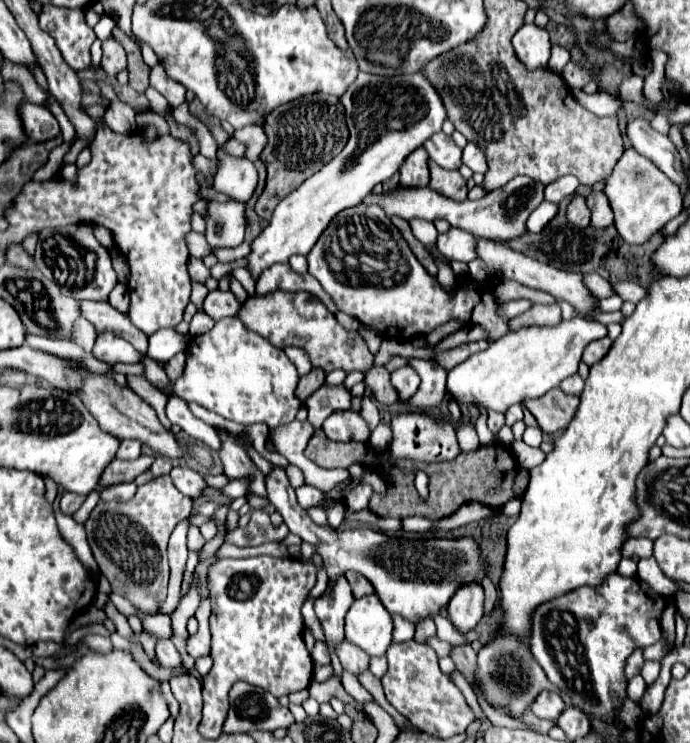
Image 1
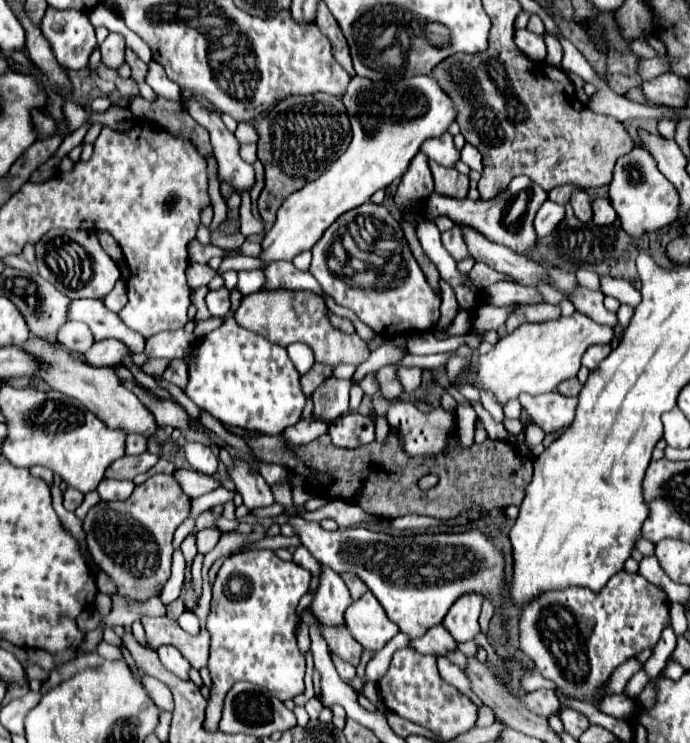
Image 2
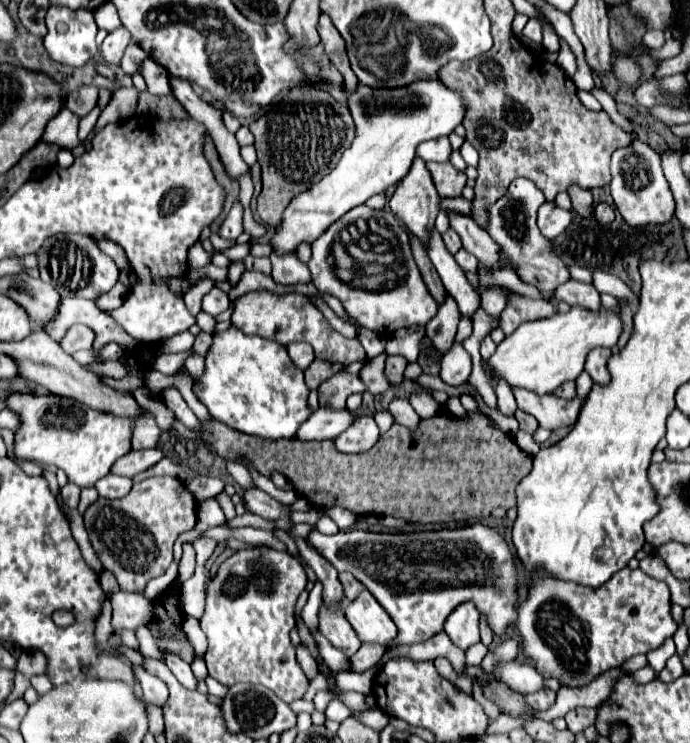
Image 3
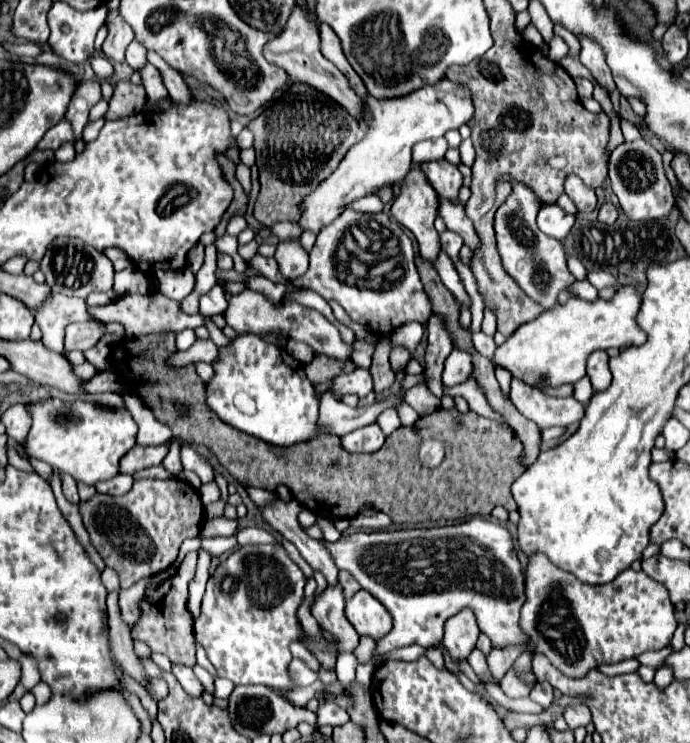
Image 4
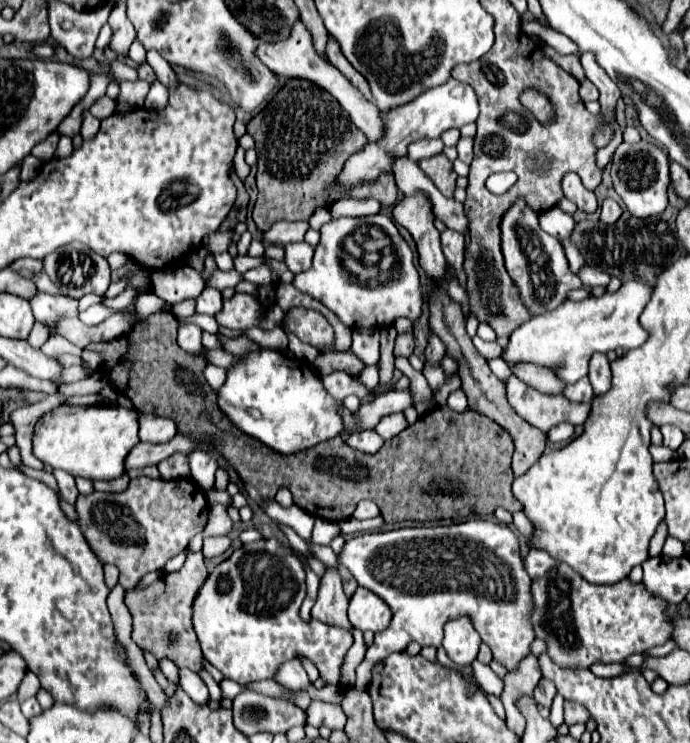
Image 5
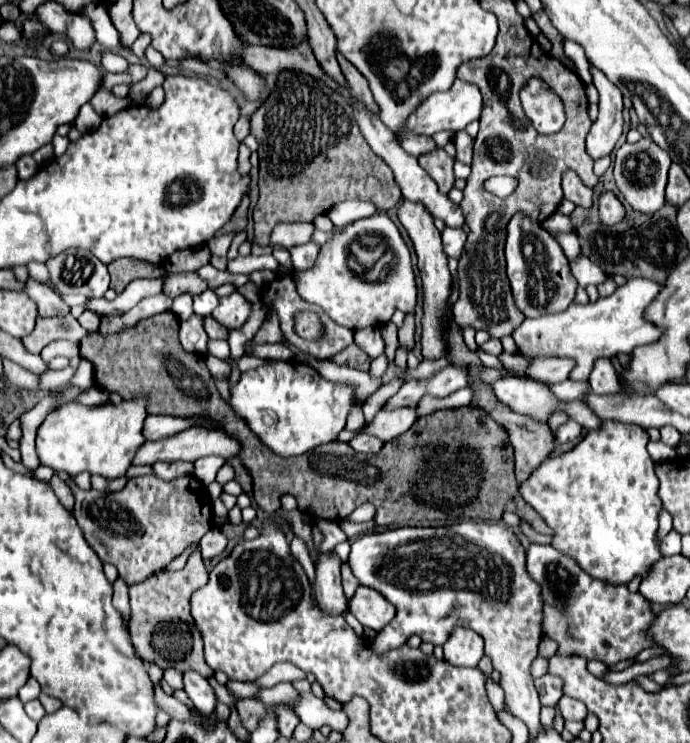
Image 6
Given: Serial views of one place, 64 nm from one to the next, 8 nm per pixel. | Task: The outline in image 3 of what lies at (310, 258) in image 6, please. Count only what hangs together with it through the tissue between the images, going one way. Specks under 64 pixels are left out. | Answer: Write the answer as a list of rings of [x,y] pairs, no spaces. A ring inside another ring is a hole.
[[[270,254],[270,260],[272,260],[272,280],[276,284],[294,286],[294,284],[310,284],[312,282],[308,266],[300,264],[300,260],[296,260],[296,254],[292,254],[292,256]]]

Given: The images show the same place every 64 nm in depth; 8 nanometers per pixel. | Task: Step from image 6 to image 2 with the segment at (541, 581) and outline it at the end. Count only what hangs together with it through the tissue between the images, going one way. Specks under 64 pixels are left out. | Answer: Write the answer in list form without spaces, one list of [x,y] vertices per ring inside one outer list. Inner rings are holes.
[[[618,572],[600,592],[592,592],[590,588],[566,588],[564,592],[548,592],[548,596],[540,596],[540,600],[524,606],[520,614],[520,648],[534,662],[536,670],[560,690],[580,702],[600,706],[606,698],[604,688],[612,672],[630,656],[656,646],[664,626],[670,622],[668,608],[670,604],[660,588],[648,584],[640,574]]]

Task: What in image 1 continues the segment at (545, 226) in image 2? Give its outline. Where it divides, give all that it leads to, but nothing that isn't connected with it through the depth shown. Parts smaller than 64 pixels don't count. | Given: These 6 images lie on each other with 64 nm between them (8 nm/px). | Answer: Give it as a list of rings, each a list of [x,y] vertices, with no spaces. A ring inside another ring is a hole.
[[[544,200],[544,202],[530,214],[530,218],[528,218],[528,222],[526,222],[528,232],[540,232],[554,216],[556,216],[556,204]]]

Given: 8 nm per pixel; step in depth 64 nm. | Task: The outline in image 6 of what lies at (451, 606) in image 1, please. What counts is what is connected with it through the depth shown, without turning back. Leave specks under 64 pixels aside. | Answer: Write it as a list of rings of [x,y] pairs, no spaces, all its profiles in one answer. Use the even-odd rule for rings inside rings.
[[[464,626],[452,628],[448,640],[444,642],[444,658],[452,666],[478,666],[484,654],[484,642],[480,636]]]

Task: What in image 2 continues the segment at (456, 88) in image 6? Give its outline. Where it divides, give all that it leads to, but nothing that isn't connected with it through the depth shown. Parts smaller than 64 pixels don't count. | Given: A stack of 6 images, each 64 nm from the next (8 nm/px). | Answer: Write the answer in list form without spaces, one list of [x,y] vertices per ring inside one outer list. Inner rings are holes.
[[[354,76],[352,82],[348,84],[346,94],[342,96],[342,102],[344,102],[348,118],[350,118],[352,142],[346,148],[346,152],[324,174],[320,174],[316,180],[308,182],[304,188],[292,192],[284,200],[284,204],[276,212],[274,226],[264,234],[264,240],[262,240],[262,252],[258,254],[258,260],[262,260],[264,264],[270,264],[274,260],[292,260],[296,254],[310,250],[320,240],[324,230],[340,214],[344,214],[356,206],[362,206],[364,202],[370,200],[370,196],[376,190],[386,188],[396,178],[400,178],[406,172],[414,154],[420,150],[422,142],[428,138],[434,138],[434,136],[442,136],[456,118],[454,104],[448,100],[448,96],[442,92],[442,88],[436,84],[436,80],[432,76],[412,76],[412,78],[398,80],[398,82],[386,82],[386,80],[374,82],[374,80],[368,80],[362,76]]]

